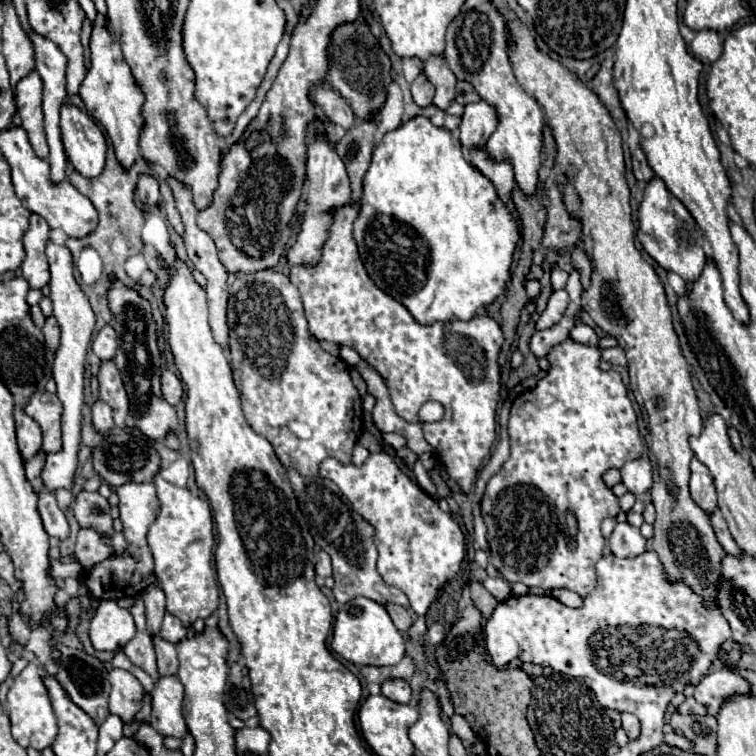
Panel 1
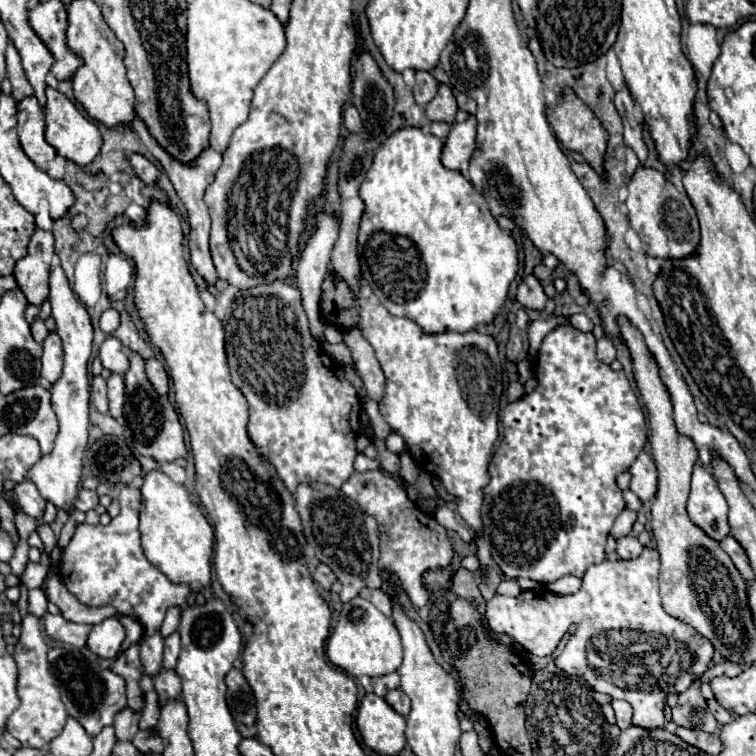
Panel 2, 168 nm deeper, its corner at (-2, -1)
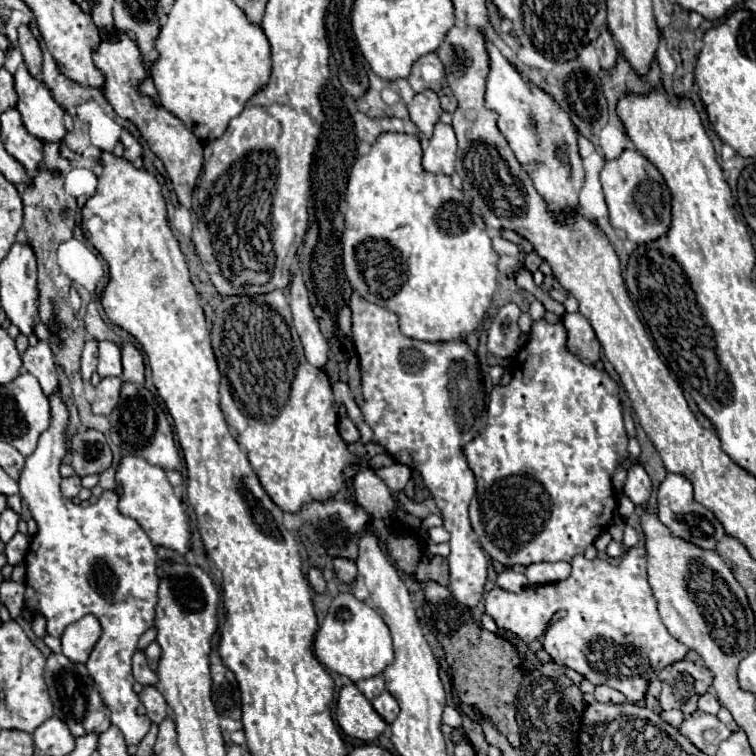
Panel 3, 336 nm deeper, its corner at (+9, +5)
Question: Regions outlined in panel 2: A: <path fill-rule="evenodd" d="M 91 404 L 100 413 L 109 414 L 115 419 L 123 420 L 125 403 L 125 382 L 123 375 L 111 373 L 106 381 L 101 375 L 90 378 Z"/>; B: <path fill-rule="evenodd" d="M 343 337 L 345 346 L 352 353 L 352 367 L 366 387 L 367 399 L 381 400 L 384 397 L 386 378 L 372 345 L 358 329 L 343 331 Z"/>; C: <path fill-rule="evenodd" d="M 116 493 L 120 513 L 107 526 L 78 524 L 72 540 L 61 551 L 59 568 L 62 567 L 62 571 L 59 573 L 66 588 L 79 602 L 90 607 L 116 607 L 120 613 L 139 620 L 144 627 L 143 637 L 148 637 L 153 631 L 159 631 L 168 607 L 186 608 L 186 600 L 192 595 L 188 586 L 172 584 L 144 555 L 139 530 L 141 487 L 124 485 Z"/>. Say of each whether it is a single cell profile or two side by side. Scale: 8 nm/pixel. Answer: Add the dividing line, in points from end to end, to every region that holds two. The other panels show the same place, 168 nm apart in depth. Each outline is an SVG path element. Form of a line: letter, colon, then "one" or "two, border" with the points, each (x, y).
A: two, border (107, 381), (106, 396), (109, 413)
B: one
C: one

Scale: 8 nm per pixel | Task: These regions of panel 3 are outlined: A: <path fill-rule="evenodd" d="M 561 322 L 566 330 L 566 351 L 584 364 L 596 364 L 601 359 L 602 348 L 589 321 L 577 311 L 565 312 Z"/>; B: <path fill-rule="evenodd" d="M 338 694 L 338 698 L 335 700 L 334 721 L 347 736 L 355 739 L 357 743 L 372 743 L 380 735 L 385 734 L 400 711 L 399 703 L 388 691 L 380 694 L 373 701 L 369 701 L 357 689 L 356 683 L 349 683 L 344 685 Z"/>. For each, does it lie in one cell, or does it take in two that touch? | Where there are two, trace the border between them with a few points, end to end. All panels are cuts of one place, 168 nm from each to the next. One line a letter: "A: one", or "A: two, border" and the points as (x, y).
A: one
B: two, border (371, 701), (370, 703), (374, 711), (388, 726)

